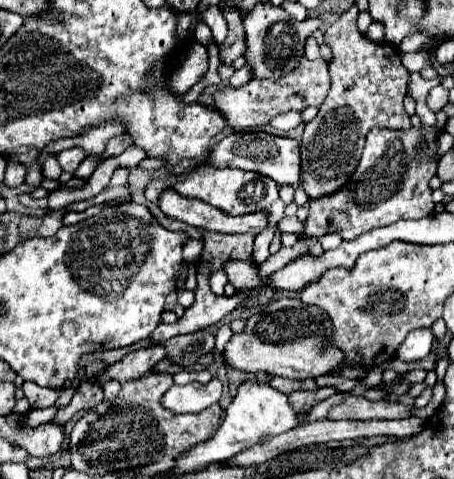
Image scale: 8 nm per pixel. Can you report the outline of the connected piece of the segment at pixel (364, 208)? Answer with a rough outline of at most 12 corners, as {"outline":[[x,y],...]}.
{"outline":[[373,127],[305,235],[357,239],[433,213],[433,127]]}

